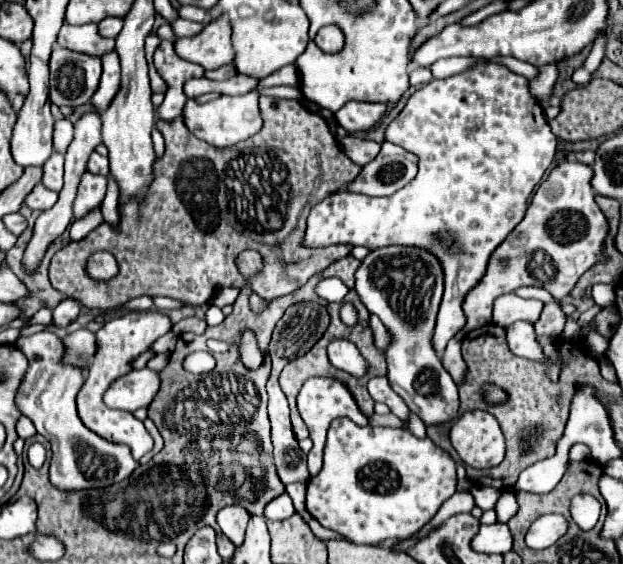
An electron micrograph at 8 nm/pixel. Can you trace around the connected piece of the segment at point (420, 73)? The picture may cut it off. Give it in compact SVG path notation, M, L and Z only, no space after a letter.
M415 66L415 68L411 68L411 84L413 86L417 86L417 84L427 84L427 82L431 82L433 80L433 74L431 74L431 70L429 68L421 68L421 66Z

